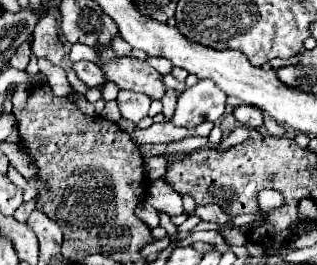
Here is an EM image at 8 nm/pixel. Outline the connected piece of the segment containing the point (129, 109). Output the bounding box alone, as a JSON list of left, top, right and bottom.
[117,91,151,123]

